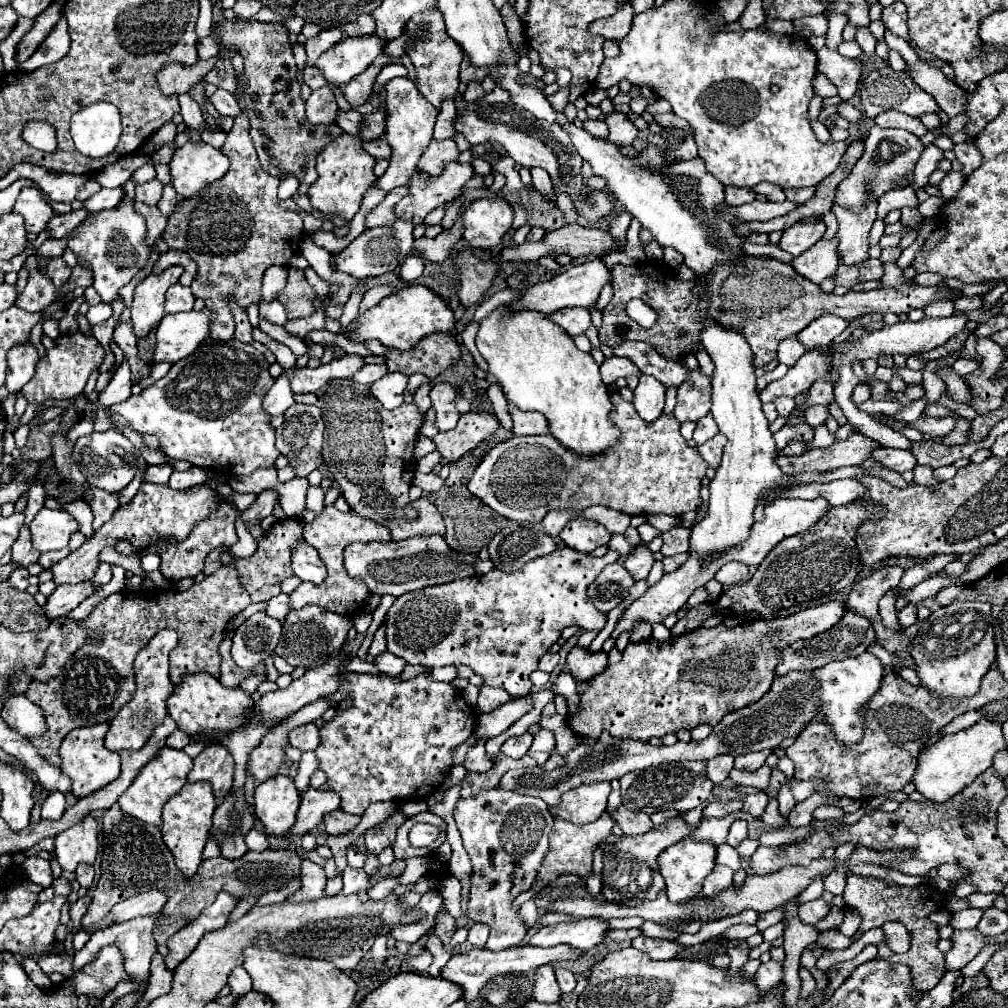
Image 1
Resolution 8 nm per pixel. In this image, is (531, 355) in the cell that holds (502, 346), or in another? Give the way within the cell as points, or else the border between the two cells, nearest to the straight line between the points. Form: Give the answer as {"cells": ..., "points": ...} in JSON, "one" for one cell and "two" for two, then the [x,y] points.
{"cells":"one","points":[[516,348]]}

